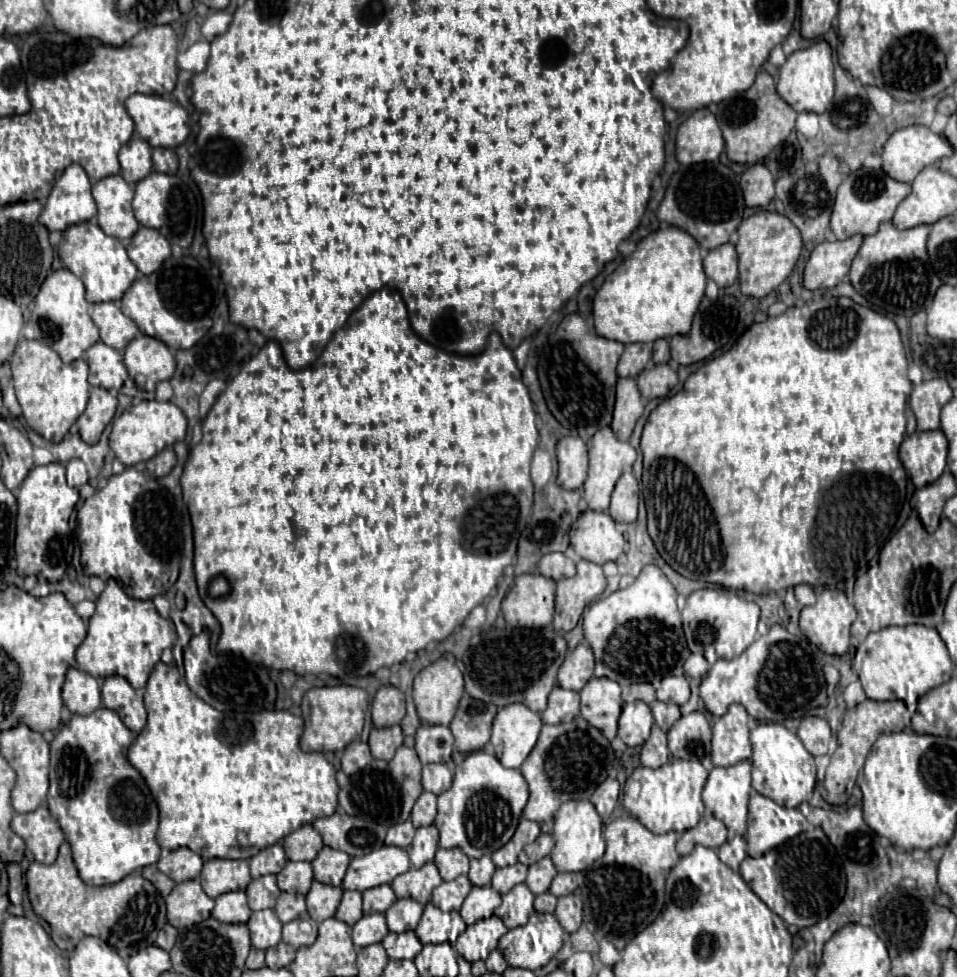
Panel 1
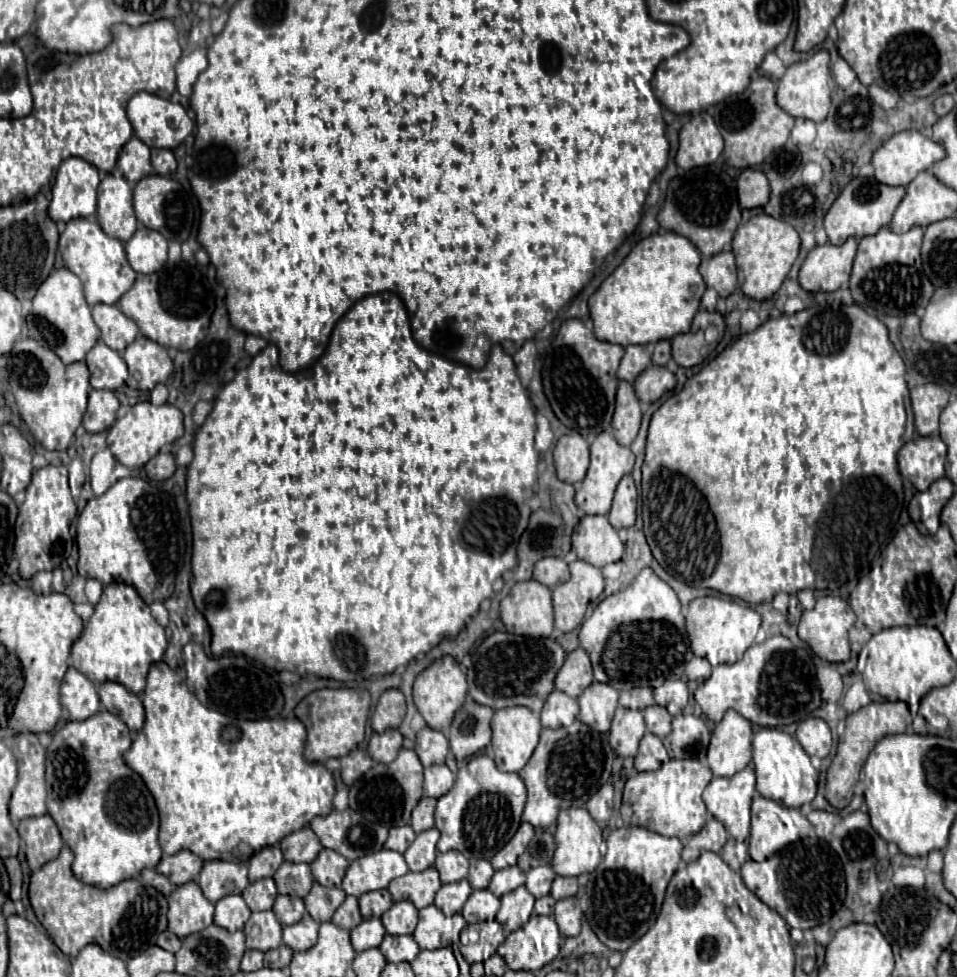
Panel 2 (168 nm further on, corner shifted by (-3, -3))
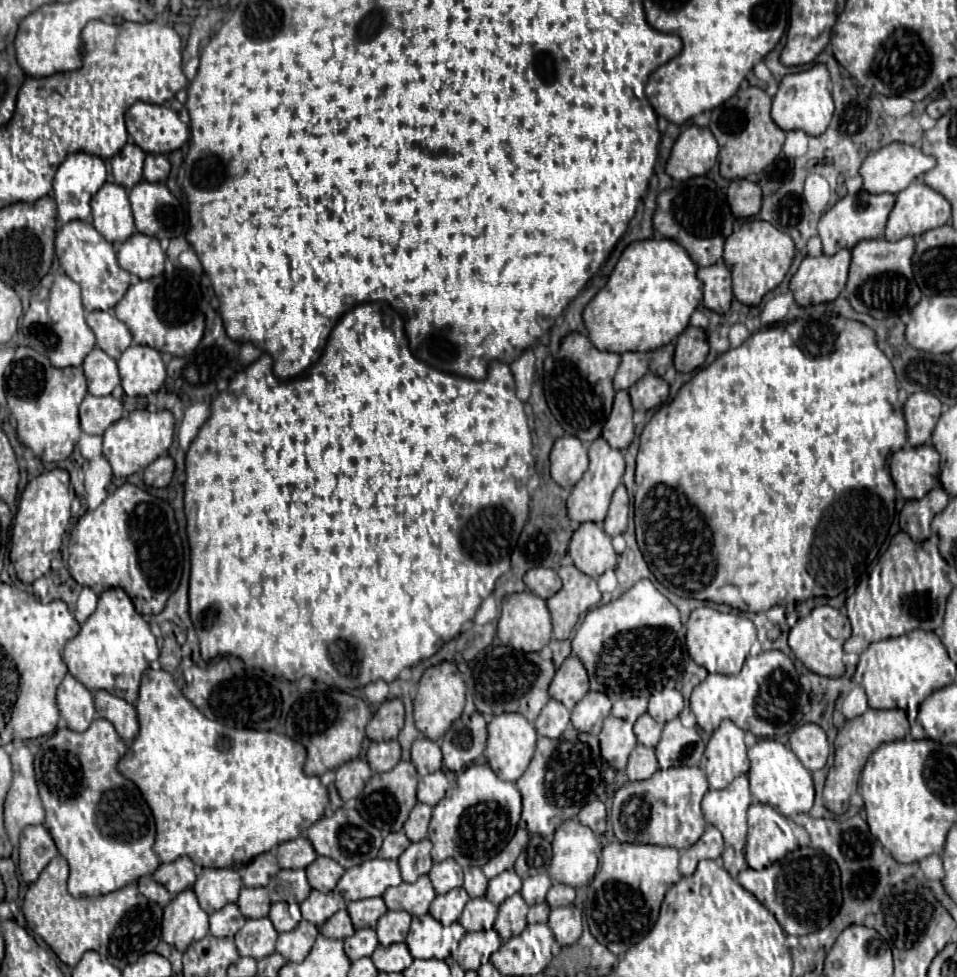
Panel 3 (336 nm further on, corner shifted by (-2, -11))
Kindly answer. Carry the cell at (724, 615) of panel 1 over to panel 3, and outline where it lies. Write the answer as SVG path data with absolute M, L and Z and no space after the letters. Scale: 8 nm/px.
M710 607L694 609L688 623L686 633L686 647L690 657L706 667L708 673L722 673L722 675L736 675L742 669L742 663L756 641L756 627L750 619L740 617L736 613L720 613Z

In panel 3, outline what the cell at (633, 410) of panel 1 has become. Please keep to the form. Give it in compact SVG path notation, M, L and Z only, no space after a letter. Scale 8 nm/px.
M618 391L614 397L614 409L602 427L602 437L614 449L626 449L634 437L634 423L632 423L632 405L626 391Z

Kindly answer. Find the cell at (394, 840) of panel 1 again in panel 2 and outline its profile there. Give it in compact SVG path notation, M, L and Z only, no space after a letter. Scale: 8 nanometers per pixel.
M409 825L393 827L393 829L389 831L389 839L387 839L385 847L403 853L403 851L413 843L413 839L415 839L415 831L413 831Z

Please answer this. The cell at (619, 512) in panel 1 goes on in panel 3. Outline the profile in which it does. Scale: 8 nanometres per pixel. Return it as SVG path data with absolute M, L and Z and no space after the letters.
M618 485L612 495L608 515L604 519L604 531L610 537L614 537L618 533L624 533L626 525L628 525L628 493L624 485Z

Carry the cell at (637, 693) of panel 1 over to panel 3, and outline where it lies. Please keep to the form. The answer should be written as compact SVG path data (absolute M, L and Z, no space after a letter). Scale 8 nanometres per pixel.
M630 697L630 699L620 699L612 705L612 715L626 719L630 723L634 723L640 715L646 713L646 699L642 697Z

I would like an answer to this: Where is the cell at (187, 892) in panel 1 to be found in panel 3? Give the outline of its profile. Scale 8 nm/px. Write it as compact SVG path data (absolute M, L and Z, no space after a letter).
M192 889L178 893L172 903L164 907L162 919L162 939L176 947L178 951L186 951L186 947L208 935L208 915L198 905L198 899Z

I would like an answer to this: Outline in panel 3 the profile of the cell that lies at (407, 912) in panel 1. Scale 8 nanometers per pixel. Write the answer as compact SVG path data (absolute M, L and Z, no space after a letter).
M386 911L386 915L382 915L376 925L378 941L384 947L388 947L390 943L402 943L410 929L410 921L412 917L406 911Z

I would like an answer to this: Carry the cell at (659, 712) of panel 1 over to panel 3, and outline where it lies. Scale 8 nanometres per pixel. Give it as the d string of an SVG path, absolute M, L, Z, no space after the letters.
M644 713L634 723L634 733L638 737L638 743L642 743L646 747L656 747L660 741L660 735L662 735L662 725L656 723L648 713Z

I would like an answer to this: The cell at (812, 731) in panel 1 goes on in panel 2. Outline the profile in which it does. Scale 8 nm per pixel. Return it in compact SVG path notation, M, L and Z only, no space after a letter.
M805 719L799 727L797 727L797 739L801 743L801 747L809 753L809 755L817 755L817 757L827 757L831 751L831 729L823 719Z

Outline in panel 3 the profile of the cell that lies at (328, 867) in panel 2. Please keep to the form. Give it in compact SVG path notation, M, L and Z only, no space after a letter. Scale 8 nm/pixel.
M316 857L314 863L310 863L310 867L306 867L310 887L324 891L324 893L332 891L336 887L342 873L344 873L344 869L330 857Z

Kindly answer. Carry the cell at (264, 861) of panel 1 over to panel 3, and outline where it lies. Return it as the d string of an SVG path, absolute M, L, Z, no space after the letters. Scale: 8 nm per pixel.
M272 851L262 853L254 857L248 865L240 869L244 887L266 887L270 883L270 877L274 877L280 871L276 855Z

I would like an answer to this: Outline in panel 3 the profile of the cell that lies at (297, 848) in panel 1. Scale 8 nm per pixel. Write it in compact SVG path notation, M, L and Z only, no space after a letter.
M298 837L286 843L278 845L278 865L282 869L304 869L308 867L318 855L312 847L312 843L306 837Z

